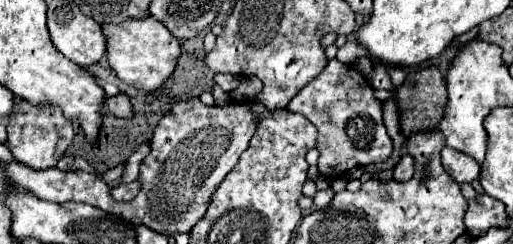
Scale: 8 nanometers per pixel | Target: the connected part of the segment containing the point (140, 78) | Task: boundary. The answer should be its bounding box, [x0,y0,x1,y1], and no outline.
[103,16,181,92]

